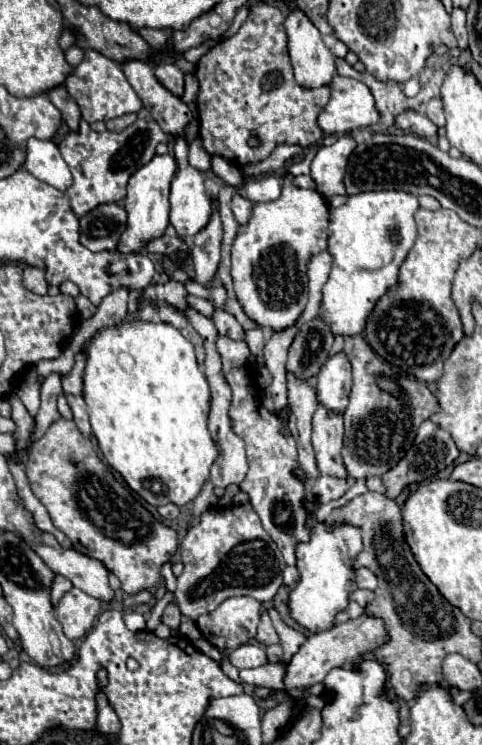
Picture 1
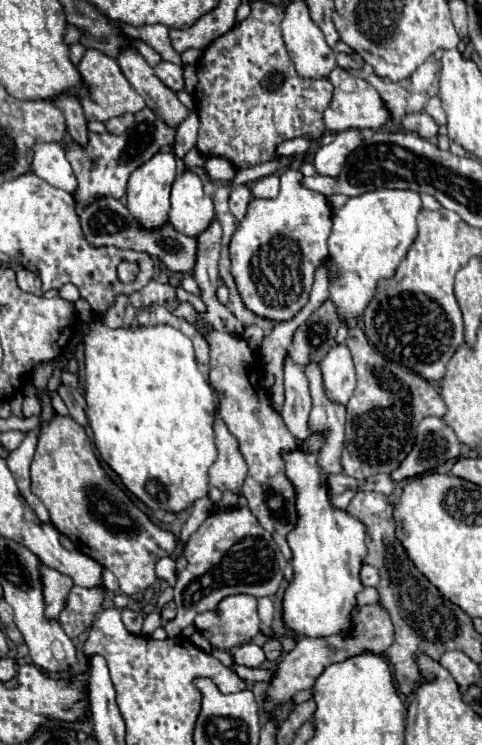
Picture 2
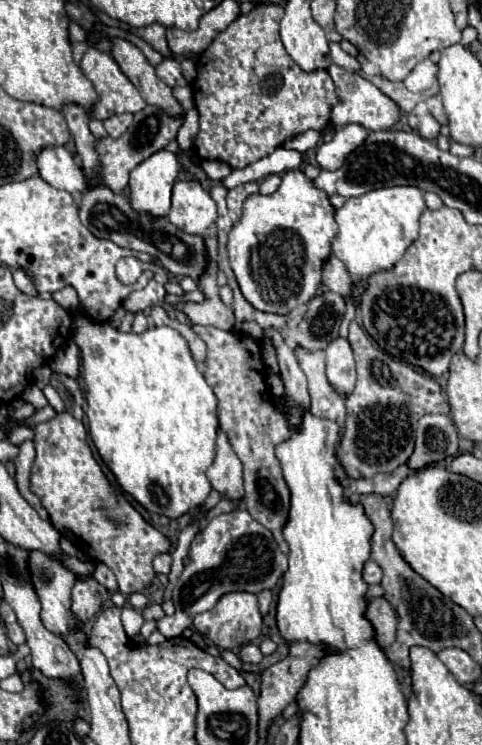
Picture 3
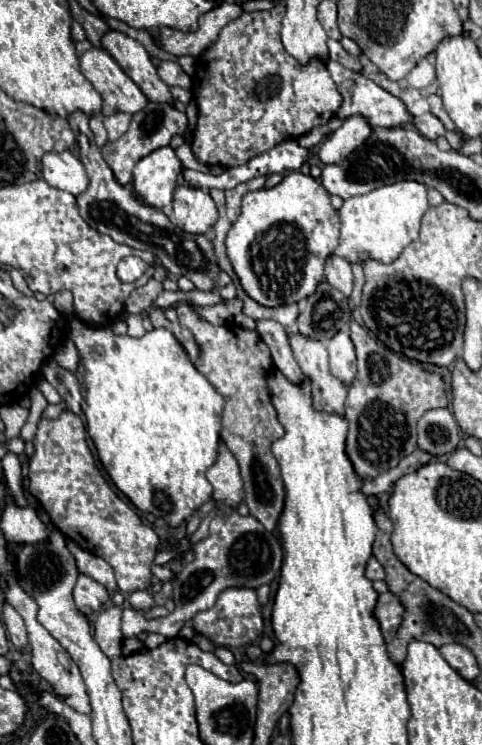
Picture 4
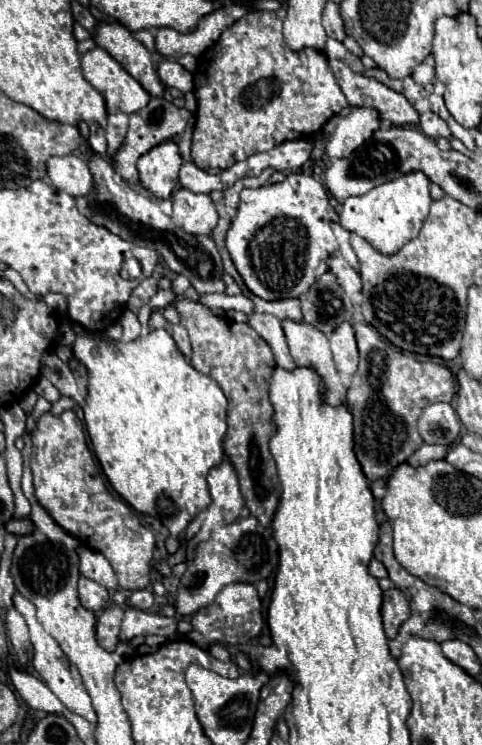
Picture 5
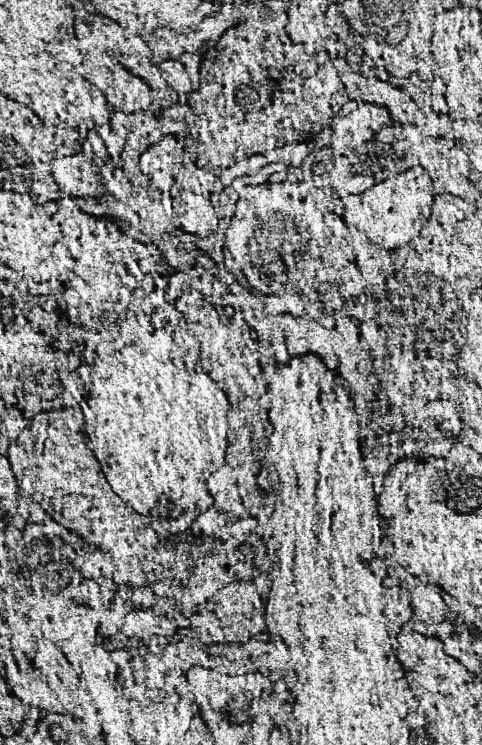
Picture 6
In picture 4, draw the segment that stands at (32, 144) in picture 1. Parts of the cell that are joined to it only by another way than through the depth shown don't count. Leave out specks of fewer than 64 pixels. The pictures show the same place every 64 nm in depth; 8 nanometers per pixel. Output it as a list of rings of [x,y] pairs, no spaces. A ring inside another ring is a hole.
[[[72,152],[46,154],[42,158],[42,174],[50,186],[70,192],[74,196],[82,194],[88,188],[86,168]]]

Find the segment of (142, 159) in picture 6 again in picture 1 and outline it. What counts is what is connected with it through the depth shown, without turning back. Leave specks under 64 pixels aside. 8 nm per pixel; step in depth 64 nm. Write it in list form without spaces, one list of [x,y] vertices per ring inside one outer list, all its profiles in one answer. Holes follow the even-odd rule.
[[[162,154],[162,156],[154,156],[148,164],[144,164],[142,168],[138,168],[128,182],[128,194],[124,198],[124,208],[128,212],[128,228],[120,238],[118,250],[120,252],[140,252],[142,246],[164,234],[166,226],[168,226],[168,212],[170,212],[170,202],[168,202],[168,194],[170,194],[170,182],[176,174],[176,160],[170,154]]]

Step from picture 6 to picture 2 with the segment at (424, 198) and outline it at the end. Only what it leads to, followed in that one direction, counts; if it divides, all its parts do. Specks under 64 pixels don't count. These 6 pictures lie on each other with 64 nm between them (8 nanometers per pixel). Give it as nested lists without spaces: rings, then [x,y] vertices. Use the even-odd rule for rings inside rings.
[[[374,190],[366,192],[354,198],[348,198],[348,202],[334,210],[332,216],[332,234],[328,238],[328,248],[330,248],[330,258],[338,264],[340,268],[340,278],[330,286],[330,300],[336,304],[340,318],[348,326],[356,326],[356,318],[364,312],[366,304],[372,300],[376,294],[376,284],[382,278],[390,278],[400,264],[400,260],[406,256],[408,248],[412,242],[418,238],[420,228],[418,228],[418,212],[422,210],[422,200],[418,192],[412,190]]]

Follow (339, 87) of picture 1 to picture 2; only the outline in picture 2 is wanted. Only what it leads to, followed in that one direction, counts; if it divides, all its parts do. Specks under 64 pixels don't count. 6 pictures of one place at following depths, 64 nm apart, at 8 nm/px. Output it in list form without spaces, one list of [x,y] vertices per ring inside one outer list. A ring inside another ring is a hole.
[[[334,68],[330,72],[330,82],[334,84],[334,98],[330,106],[324,110],[324,124],[332,132],[348,130],[348,128],[370,128],[378,130],[388,122],[388,108],[384,108],[384,100],[380,100],[378,92],[360,76],[352,76],[344,68]]]

